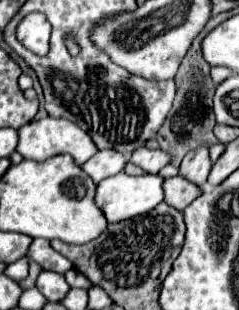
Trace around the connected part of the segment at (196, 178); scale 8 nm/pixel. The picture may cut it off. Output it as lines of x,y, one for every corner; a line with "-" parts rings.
204,146
204,148
194,148
192,152
188,152
184,156
182,166
180,166
180,174
184,178
188,178
190,182
204,186
210,168
212,168
212,162
208,156
208,146

